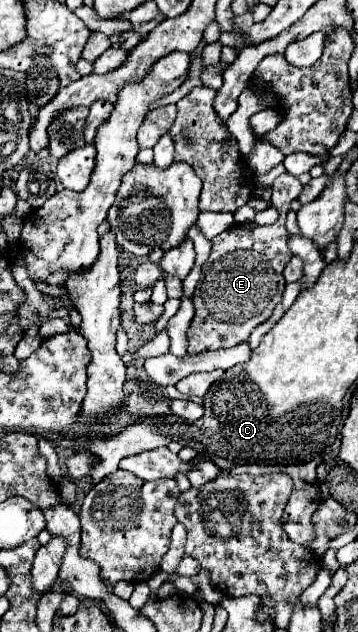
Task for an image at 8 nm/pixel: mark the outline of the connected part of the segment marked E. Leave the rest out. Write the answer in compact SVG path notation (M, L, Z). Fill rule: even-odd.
M284 173L274 179L272 189L271 206L280 211L280 219L274 225L258 227L254 223L240 223L212 239L212 251L202 265L202 277L192 299L196 315L188 331L190 355L226 349L248 341L252 329L264 323L282 299L286 285L282 271L292 257L288 247L290 233L286 231L286 215L290 211L290 203L298 199L302 185L294 175Z

